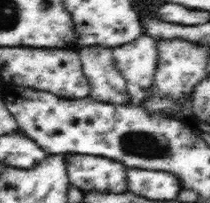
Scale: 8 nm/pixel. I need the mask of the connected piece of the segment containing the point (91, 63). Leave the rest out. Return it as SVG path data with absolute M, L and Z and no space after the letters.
M91 45L77 52L91 90L88 97L111 105L127 105L132 101L126 89L125 78L116 68L112 48Z

